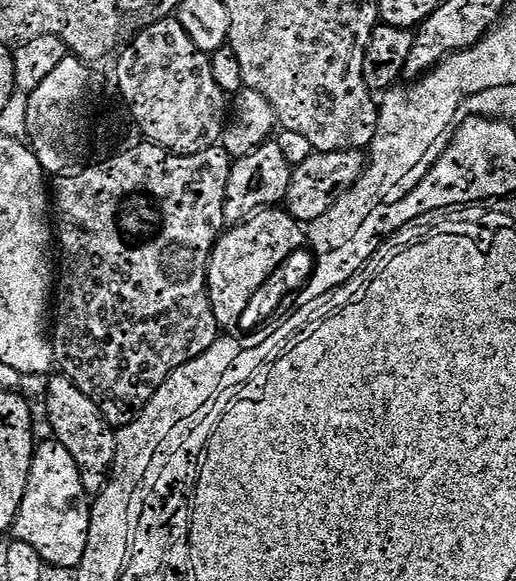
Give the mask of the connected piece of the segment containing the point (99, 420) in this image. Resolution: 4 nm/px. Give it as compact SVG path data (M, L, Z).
M56 374L48 382L48 424L52 427L51 435L59 444L66 446L66 450L70 450L74 462L78 462L82 486L89 497L95 498L108 485L112 476L112 467L116 461L116 432L106 422L96 403L86 398L86 394L74 386L70 377Z

